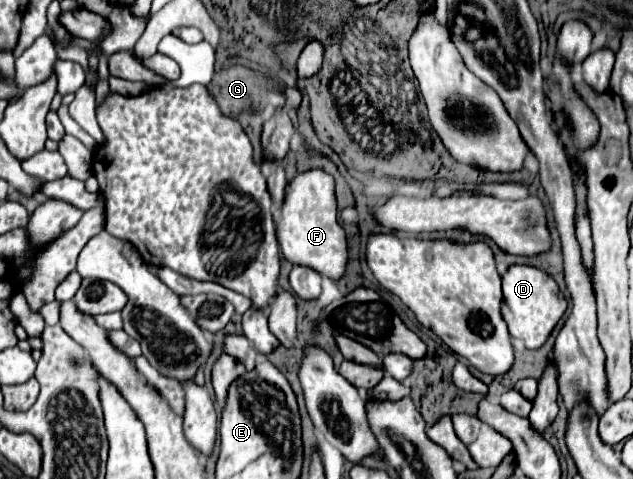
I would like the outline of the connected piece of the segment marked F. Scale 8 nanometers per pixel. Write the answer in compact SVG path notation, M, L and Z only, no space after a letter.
M321 168L299 172L287 182L281 220L277 224L277 240L283 256L291 264L301 264L317 270L327 278L341 278L347 264L347 240L337 222L337 198L333 176Z

